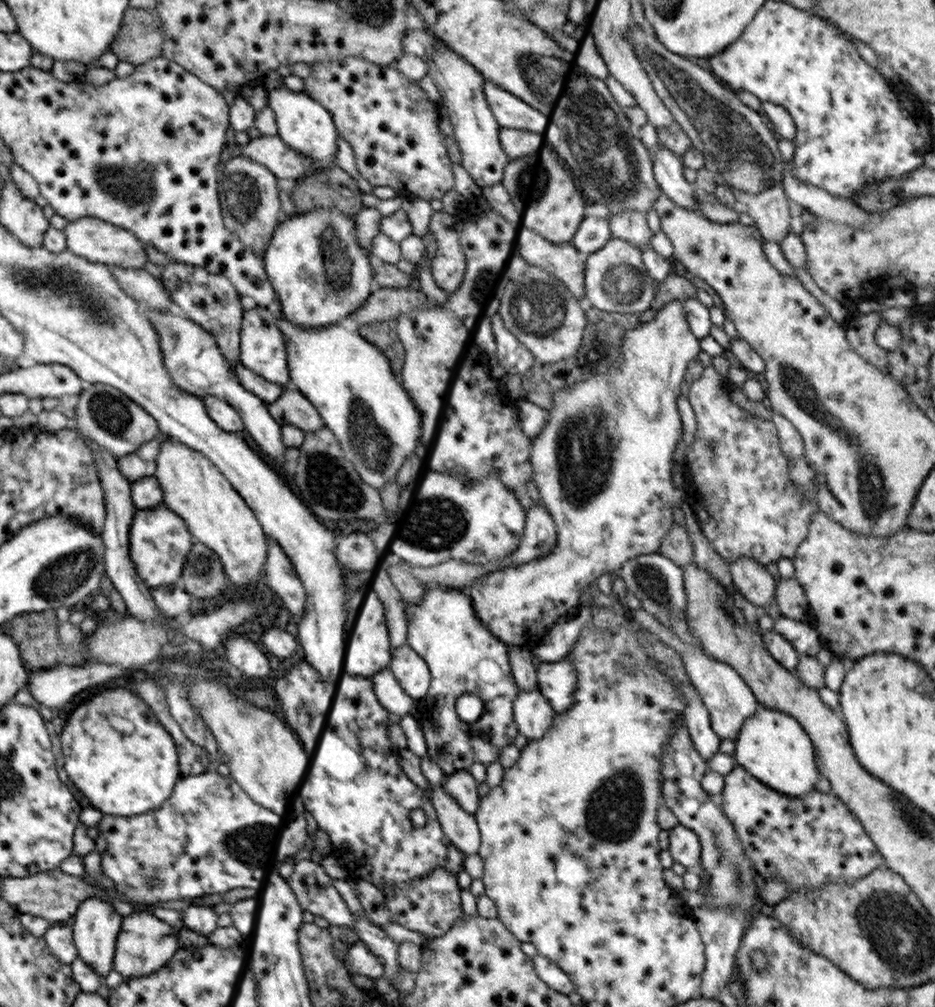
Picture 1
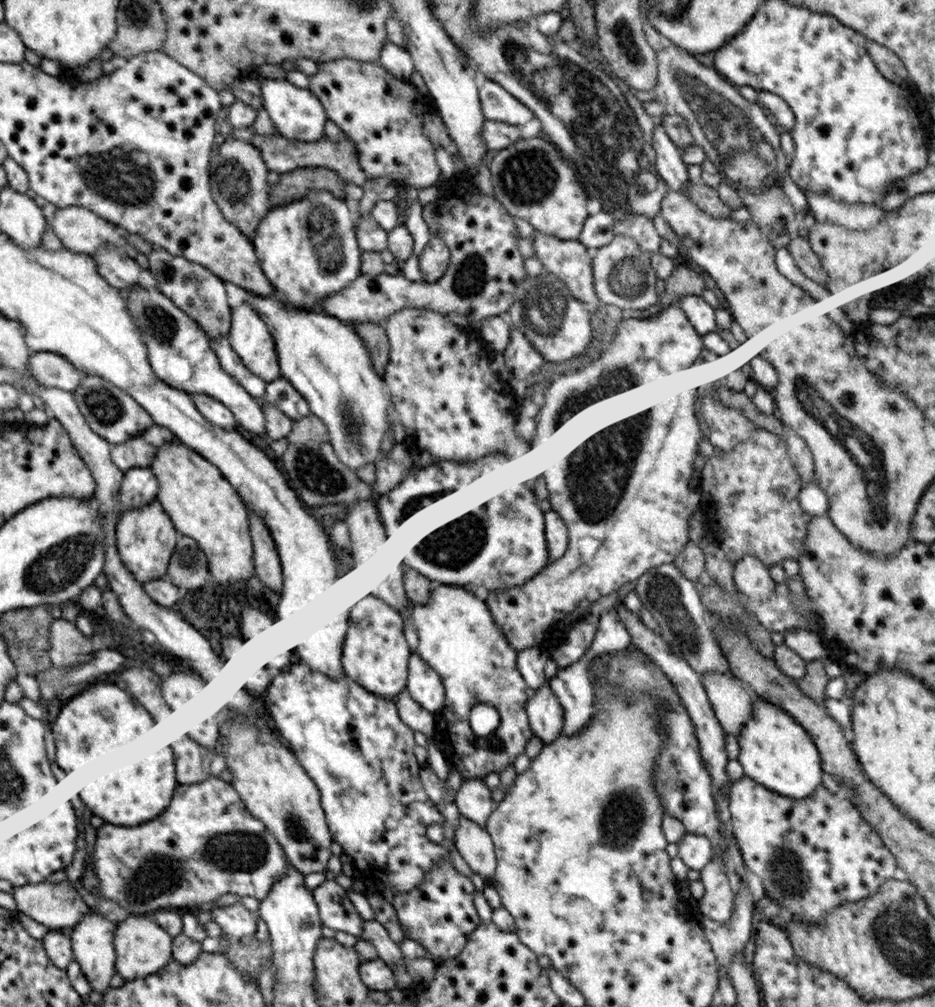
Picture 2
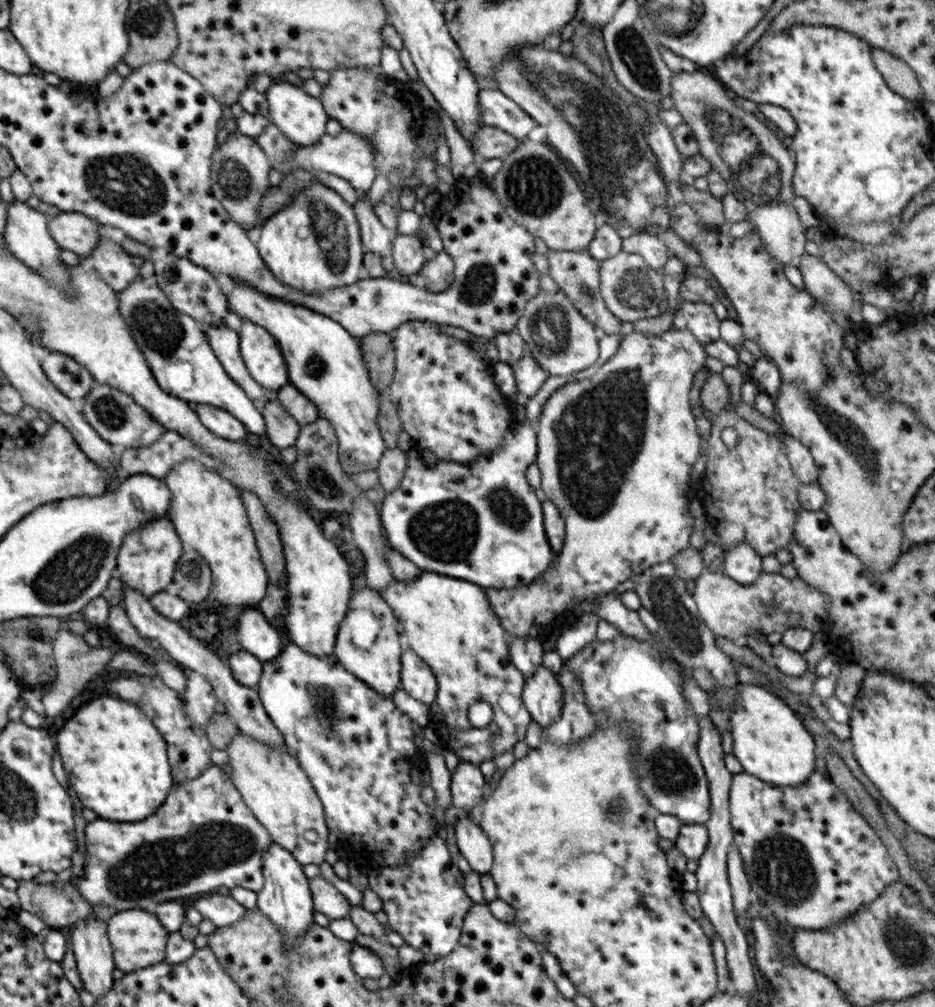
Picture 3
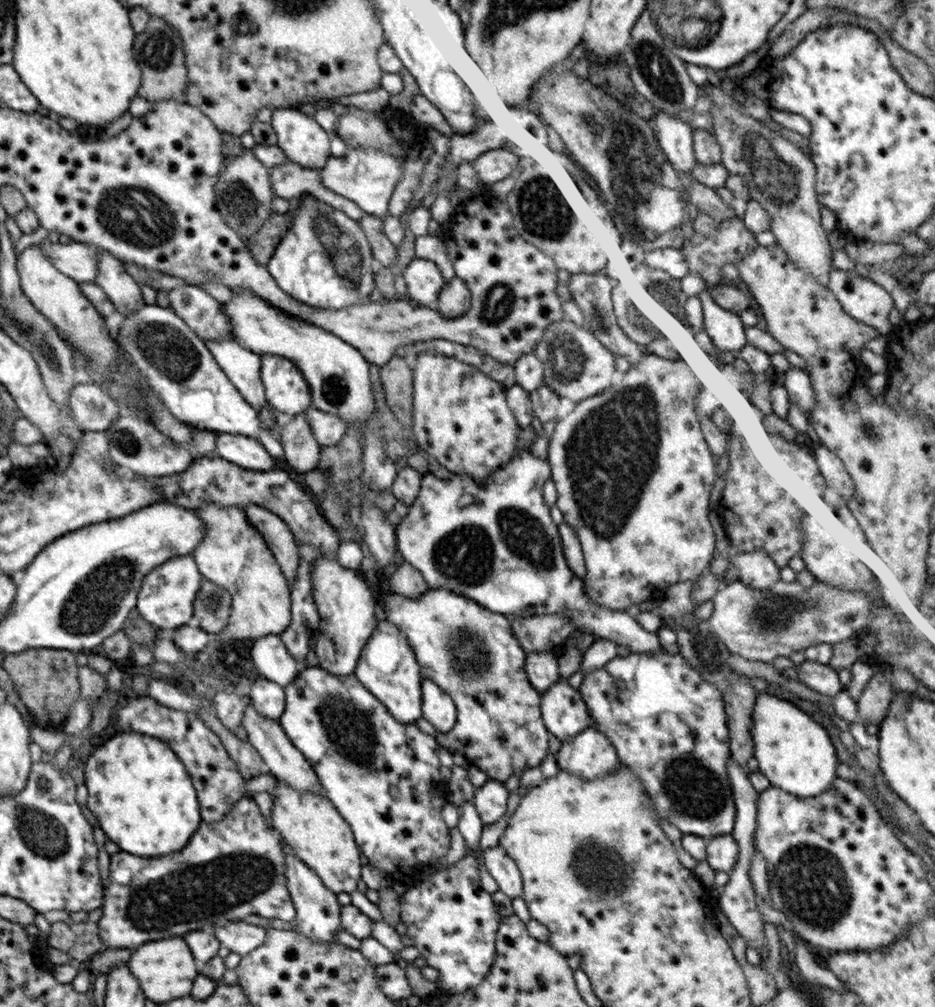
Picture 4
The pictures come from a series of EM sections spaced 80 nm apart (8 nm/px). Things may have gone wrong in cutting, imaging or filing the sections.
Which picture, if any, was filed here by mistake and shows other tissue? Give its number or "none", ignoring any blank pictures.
none

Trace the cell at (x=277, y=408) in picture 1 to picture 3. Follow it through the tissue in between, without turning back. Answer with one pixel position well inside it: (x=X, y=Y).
(x=304, y=411)

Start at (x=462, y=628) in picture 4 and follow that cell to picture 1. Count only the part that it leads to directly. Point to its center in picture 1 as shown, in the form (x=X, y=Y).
(x=464, y=658)

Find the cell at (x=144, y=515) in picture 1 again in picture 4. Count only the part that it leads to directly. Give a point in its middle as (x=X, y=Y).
(x=166, y=599)

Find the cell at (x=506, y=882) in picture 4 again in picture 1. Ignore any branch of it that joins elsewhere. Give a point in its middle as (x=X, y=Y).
(x=461, y=827)

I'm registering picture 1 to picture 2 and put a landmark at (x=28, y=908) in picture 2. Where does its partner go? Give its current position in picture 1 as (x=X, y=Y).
(x=29, y=904)

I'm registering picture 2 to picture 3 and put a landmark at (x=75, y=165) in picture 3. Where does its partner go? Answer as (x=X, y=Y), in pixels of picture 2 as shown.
(x=70, y=158)

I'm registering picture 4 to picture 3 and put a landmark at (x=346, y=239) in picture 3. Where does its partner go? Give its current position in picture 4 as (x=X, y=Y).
(x=358, y=263)

